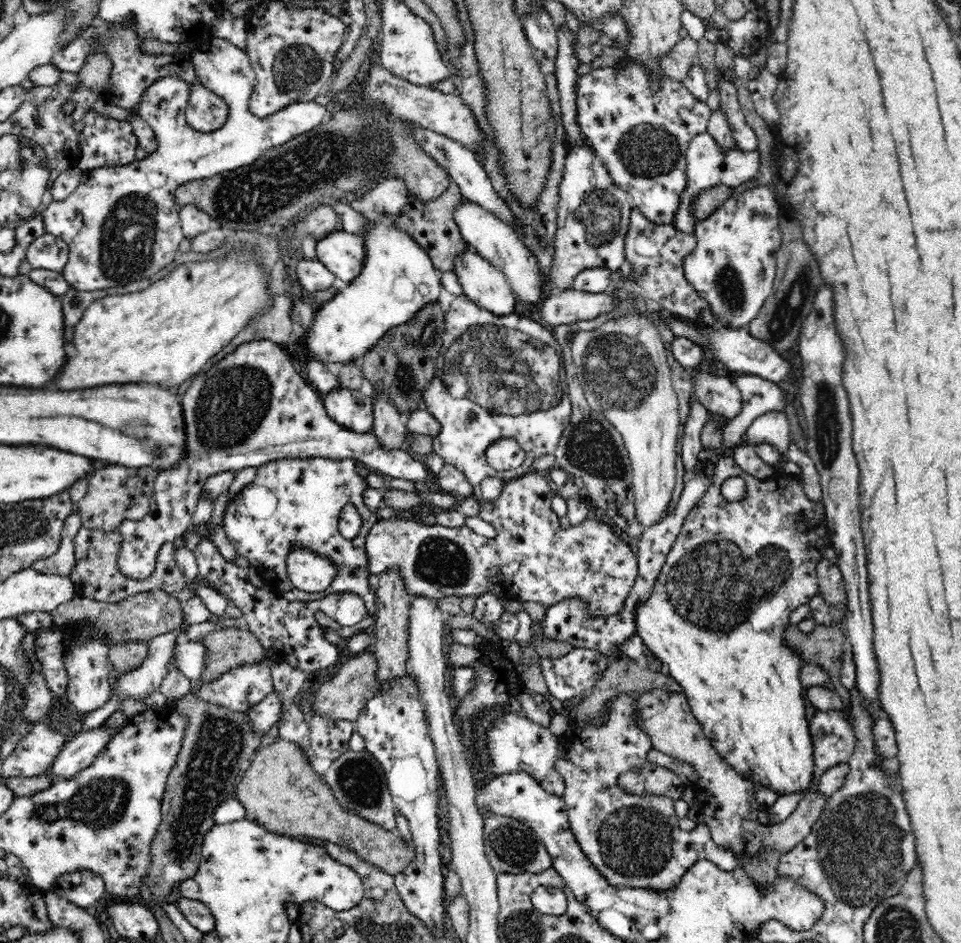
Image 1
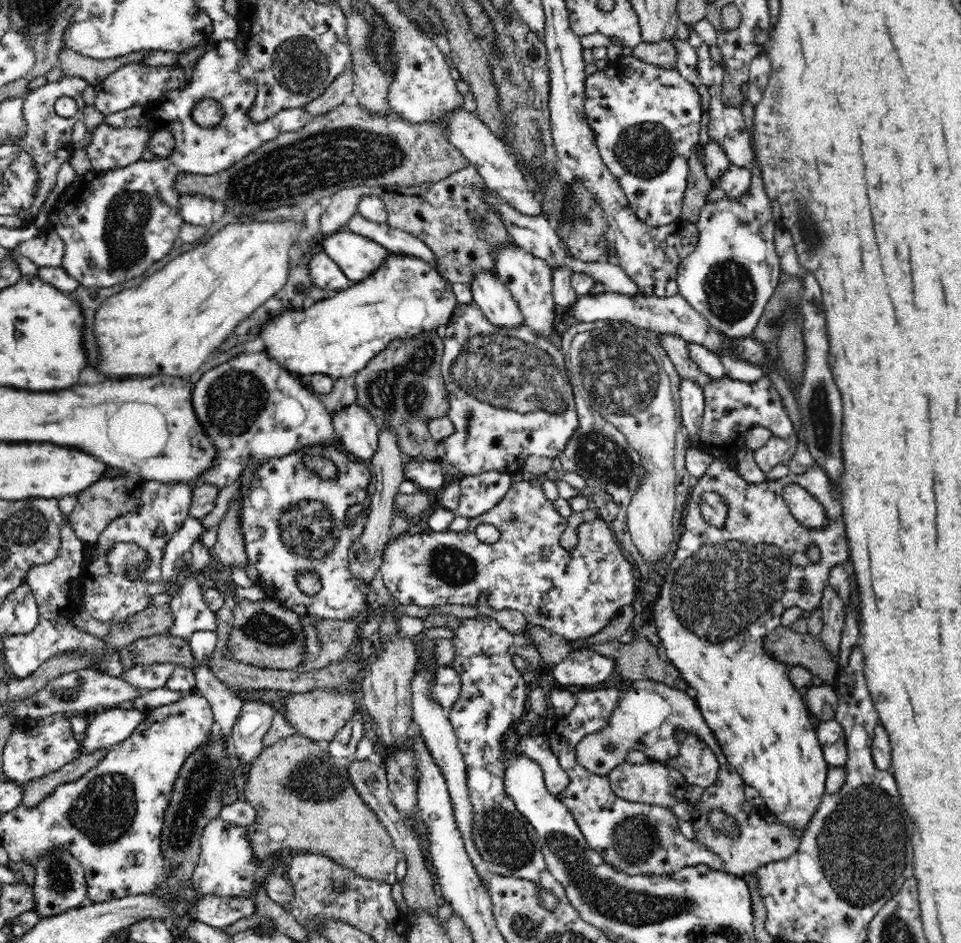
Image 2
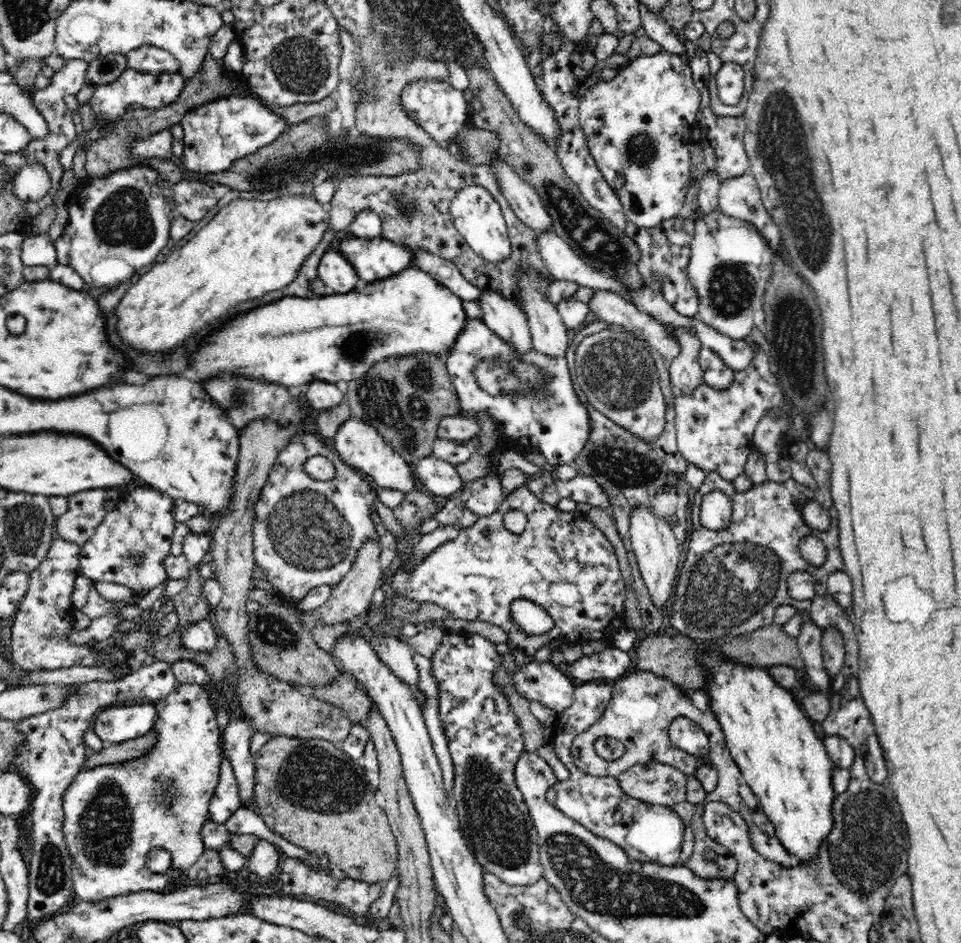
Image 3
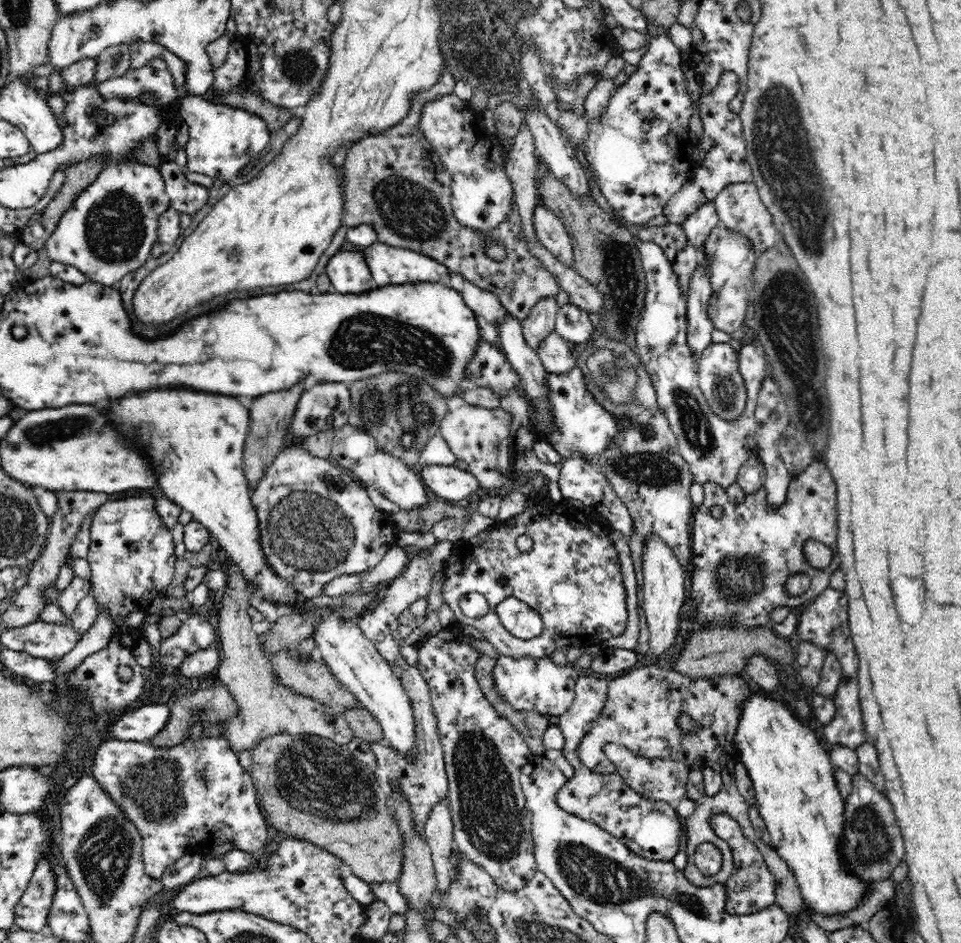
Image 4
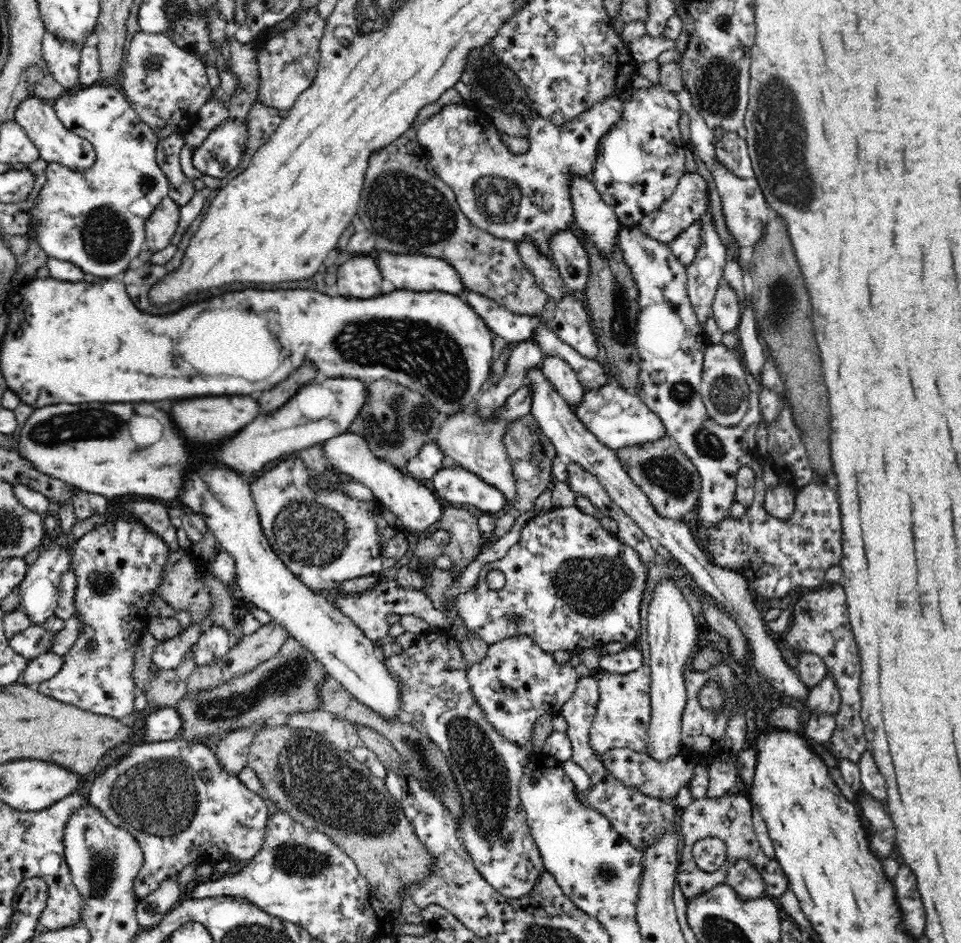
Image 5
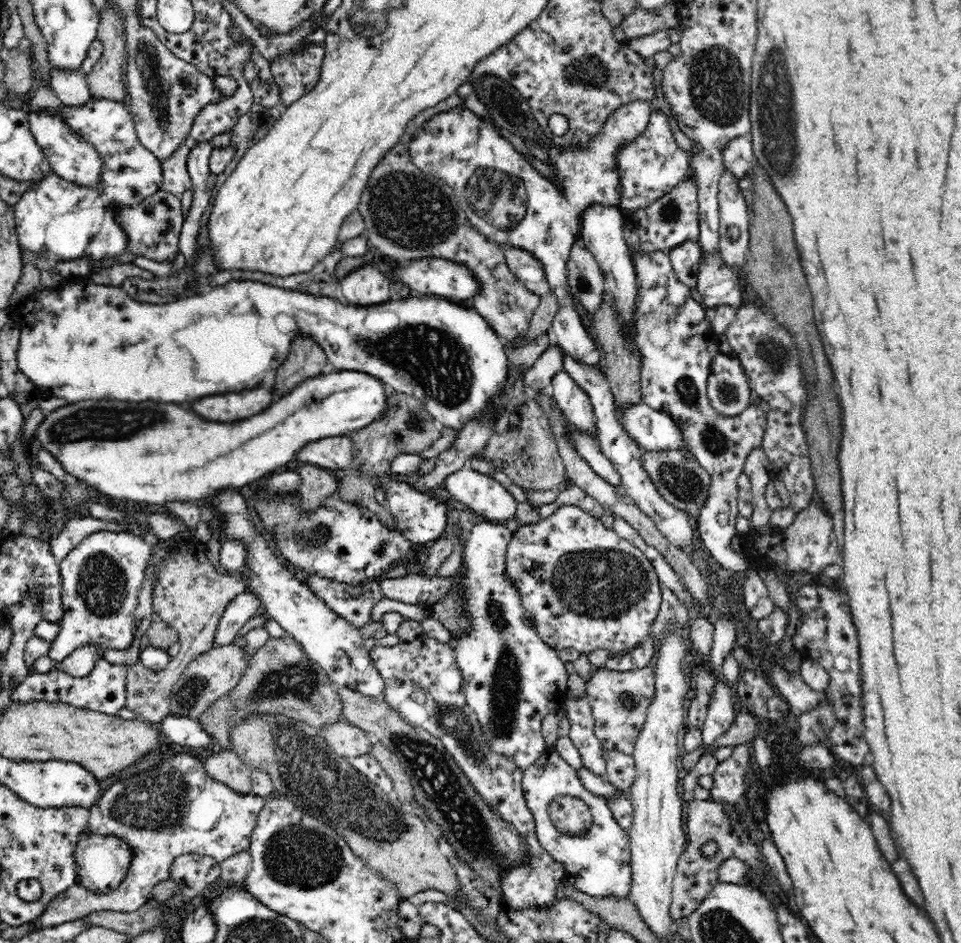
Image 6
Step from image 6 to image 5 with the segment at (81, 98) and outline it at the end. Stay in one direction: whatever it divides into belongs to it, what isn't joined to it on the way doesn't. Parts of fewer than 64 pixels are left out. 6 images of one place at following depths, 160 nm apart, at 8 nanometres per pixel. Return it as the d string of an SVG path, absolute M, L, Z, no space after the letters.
M45 31L41 47L51 75L68 92L83 87L79 82L79 62L81 51L86 45L81 44L76 47L74 45L77 43L59 40L56 35Z

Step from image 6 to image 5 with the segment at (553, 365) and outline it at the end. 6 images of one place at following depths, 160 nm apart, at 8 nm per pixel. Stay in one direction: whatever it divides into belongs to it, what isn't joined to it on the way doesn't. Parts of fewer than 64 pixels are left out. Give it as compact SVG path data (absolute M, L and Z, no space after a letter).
M525 384L511 394L505 403L489 419L484 421L484 417L478 415L476 408L468 406L466 410L460 411L456 415L446 416L441 421L441 427L435 438L438 448L444 456L454 459L457 466L469 472L476 473L486 484L494 486L507 499L508 503L514 502L516 498L516 484L513 476L512 464L506 445L504 445L504 434L510 422L516 418L526 416L531 412L531 390Z

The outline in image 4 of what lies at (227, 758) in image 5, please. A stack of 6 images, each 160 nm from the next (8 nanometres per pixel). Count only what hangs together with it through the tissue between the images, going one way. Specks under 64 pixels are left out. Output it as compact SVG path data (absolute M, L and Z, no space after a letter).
M227 559L223 570L227 574L227 584L219 595L220 610L217 615L218 645L224 656L219 665L219 678L238 705L238 712L235 717L229 718L228 729L223 733L232 751L238 755L242 751L252 750L264 738L282 733L314 735L347 746L354 735L343 713L334 712L329 706L294 692L276 679L272 663L260 649L259 634L252 629L253 622L247 613L252 594L246 591L246 583L238 566Z

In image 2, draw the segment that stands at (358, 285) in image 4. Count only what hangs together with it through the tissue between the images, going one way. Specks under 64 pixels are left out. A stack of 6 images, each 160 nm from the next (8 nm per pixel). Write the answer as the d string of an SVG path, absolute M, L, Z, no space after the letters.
M321 249L314 251L310 260L309 275L313 284L324 290L346 290L353 282L342 272L341 266Z

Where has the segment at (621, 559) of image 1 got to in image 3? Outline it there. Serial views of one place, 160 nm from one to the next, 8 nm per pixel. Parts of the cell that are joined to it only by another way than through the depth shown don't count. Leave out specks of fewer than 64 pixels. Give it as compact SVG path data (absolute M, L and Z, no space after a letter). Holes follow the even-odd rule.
M527 485L512 490L500 509L488 516L479 516L474 526L461 530L460 535L452 542L442 543L415 567L410 565L409 555L411 554L406 555L406 564L394 570L392 582L387 588L392 589L398 597L420 604L436 604L450 611L453 618L483 620L500 626L509 634L507 654L512 654L516 664L524 665L534 661L536 650L547 646L551 640L580 645L590 641L607 641L625 620L626 589L614 547L582 512L562 512L550 504L544 504L530 492ZM509 510L520 510L526 514L528 523L522 534L512 534L502 525L504 514ZM514 600L530 600L542 606L554 619L552 630L539 635L526 635L510 615Z

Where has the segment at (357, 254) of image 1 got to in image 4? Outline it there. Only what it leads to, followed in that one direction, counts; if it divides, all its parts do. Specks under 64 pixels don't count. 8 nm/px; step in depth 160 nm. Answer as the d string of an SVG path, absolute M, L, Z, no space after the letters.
M377 240L374 244L361 248L361 254L366 258L372 278L379 287L404 283L442 283L450 287L449 268L419 252L391 247Z

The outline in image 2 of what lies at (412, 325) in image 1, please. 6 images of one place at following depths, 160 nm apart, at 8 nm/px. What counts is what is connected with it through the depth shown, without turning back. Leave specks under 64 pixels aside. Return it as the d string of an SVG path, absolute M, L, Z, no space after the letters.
M437 331L422 332L416 338L394 340L382 352L379 352L369 363L354 374L356 403L362 410L368 411L376 424L388 425L398 437L398 447L406 459L437 459L437 441L429 431L429 420L446 417L449 411L449 391L441 377L441 358L443 355L443 339Z

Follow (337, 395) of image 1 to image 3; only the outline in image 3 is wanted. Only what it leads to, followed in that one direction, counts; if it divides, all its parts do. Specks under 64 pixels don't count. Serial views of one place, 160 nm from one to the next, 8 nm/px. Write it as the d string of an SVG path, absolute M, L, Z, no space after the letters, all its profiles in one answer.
M350 418L338 429L331 447L346 465L358 471L373 486L386 488L387 491L402 492L403 495L420 488L413 472L413 465L407 463L390 445L387 445L374 427L358 418Z

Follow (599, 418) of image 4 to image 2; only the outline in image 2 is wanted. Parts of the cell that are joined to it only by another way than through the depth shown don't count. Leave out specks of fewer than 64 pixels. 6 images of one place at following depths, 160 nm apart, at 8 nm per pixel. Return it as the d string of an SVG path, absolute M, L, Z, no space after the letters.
M472 302L470 304L457 303L457 306L454 307L453 315L445 330L443 345L441 377L446 383L446 390L449 391L449 411L447 417L453 422L455 431L454 434L437 442L437 457L439 461L452 464L456 469L462 471L465 476L488 471L506 472L511 475L512 473L523 472L523 467L528 456L535 455L553 460L564 452L565 444L572 438L574 431L578 428L579 422L572 387L568 381L567 362L561 351L550 340L534 335L534 332L530 331L524 324L514 329L496 326L490 323L477 304Z

